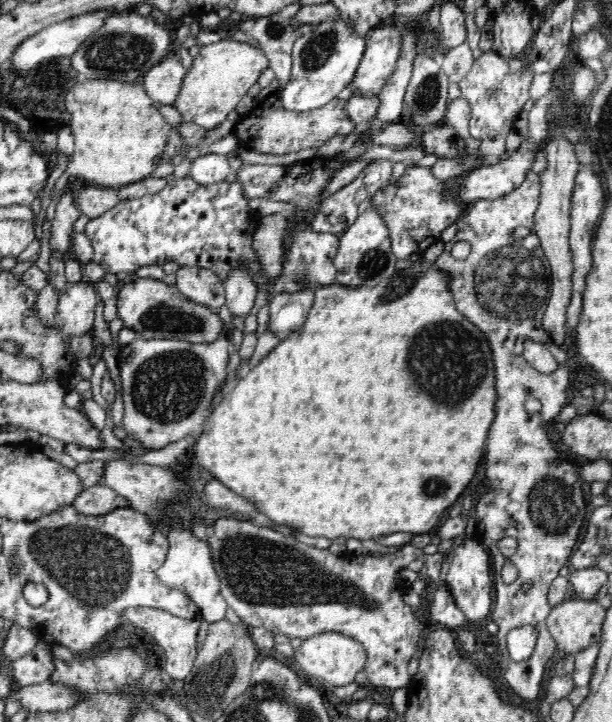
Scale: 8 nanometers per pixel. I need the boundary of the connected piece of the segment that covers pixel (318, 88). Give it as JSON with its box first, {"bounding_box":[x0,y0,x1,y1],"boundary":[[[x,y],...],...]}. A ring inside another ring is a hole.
{"bounding_box":[281,19,366,112],"boundary":[[[330,19],[303,34],[292,50],[293,65],[286,86],[281,90],[281,108],[306,112],[323,107],[349,86],[366,50],[366,38],[354,33],[344,20]]]}

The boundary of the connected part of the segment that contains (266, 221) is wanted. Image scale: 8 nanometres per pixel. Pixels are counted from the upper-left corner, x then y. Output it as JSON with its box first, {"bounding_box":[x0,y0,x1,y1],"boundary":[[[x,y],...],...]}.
{"bounding_box":[252,213,288,280],"boundary":[[[279,213],[261,218],[259,227],[253,232],[252,248],[256,251],[260,274],[269,280],[282,276],[282,240],[288,223],[281,221]]]}

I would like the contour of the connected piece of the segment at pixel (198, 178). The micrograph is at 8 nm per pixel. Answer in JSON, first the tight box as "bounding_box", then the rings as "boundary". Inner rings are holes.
{"bounding_box":[189,154,232,186],"boundary":[[[202,154],[192,161],[189,177],[201,186],[223,182],[232,172],[228,159],[227,155],[222,154]]]}

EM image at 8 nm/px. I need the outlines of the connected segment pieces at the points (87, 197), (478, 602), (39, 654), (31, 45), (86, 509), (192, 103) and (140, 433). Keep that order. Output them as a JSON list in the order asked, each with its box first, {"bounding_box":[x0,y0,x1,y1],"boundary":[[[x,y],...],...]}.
[{"bounding_box":[75,185,120,219],"boundary":[[[91,185],[75,190],[75,203],[81,213],[91,219],[102,216],[107,210],[114,208],[120,198],[115,189]]]},{"bounding_box":[439,538,494,622],"boundary":[[[476,538],[467,539],[454,550],[449,549],[444,556],[439,578],[449,587],[467,622],[480,622],[490,614],[494,598],[491,572],[490,553]]]},{"bounding_box":[12,640,54,687],"boundary":[[[38,640],[30,655],[12,661],[12,678],[15,687],[37,685],[49,680],[54,670],[50,645]]]},{"bounding_box":[10,10,111,70],"boundary":[[[96,10],[94,12],[86,12],[86,14],[80,16],[74,16],[68,20],[63,20],[58,23],[50,23],[50,26],[43,28],[34,36],[30,36],[27,40],[24,40],[16,52],[12,52],[10,55],[11,66],[17,70],[32,70],[34,67],[38,67],[43,60],[51,60],[54,58],[60,58],[60,56],[70,56],[74,54],[80,46],[84,43],[84,40],[91,36],[92,32],[96,32],[100,28],[104,21],[108,20],[111,13],[109,10]]]},{"bounding_box":[73,483,129,516],"boundary":[[[100,483],[85,488],[76,496],[73,505],[84,516],[103,516],[117,509],[129,508],[128,500],[118,492]]]},{"bounding_box":[174,37,268,131],"boundary":[[[223,37],[216,44],[203,46],[193,57],[192,66],[185,71],[174,108],[186,123],[200,125],[207,131],[216,128],[226,120],[228,112],[236,108],[249,88],[258,83],[259,74],[268,66],[267,56],[260,47]]]},{"bounding_box":[117,335,232,451],"boundary":[[[228,335],[211,343],[191,343],[183,340],[158,340],[136,338],[130,344],[123,345],[117,356],[122,381],[124,399],[123,428],[128,436],[123,440],[125,445],[133,447],[138,441],[141,449],[147,451],[160,450],[188,435],[198,435],[203,432],[203,426],[209,417],[209,410],[215,395],[225,384],[229,373],[228,356],[232,351]]]}]

